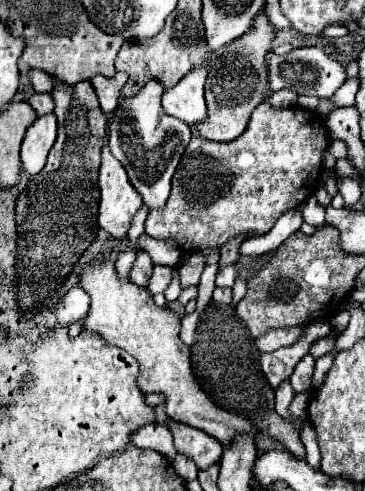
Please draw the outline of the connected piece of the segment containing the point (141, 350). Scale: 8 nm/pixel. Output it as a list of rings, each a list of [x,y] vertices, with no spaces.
[[[125,237],[111,253],[103,257],[103,261],[89,261],[81,269],[77,277],[77,285],[87,291],[91,297],[91,307],[87,317],[83,317],[83,331],[101,337],[107,345],[119,347],[139,361],[139,377],[137,387],[143,393],[165,393],[167,395],[167,415],[177,421],[185,421],[191,427],[197,427],[221,443],[227,443],[235,433],[241,431],[255,431],[253,425],[239,417],[231,415],[213,405],[213,401],[201,391],[191,371],[189,361],[189,347],[181,343],[179,329],[181,319],[169,307],[157,307],[153,297],[143,287],[137,287],[129,279],[121,279],[115,261],[121,251],[129,245],[129,237]]]

